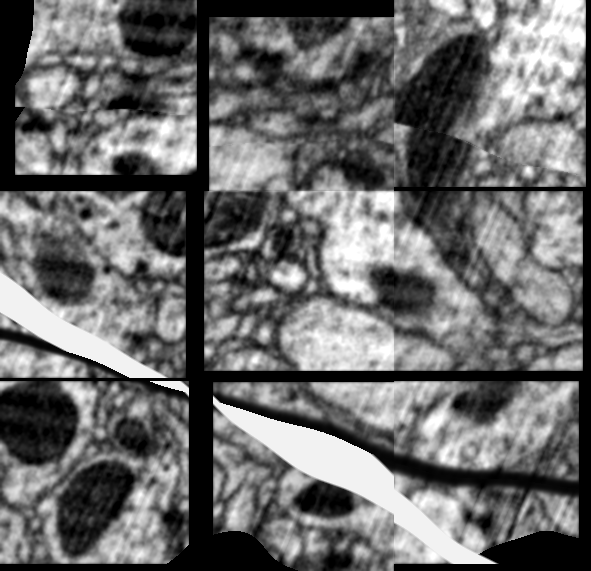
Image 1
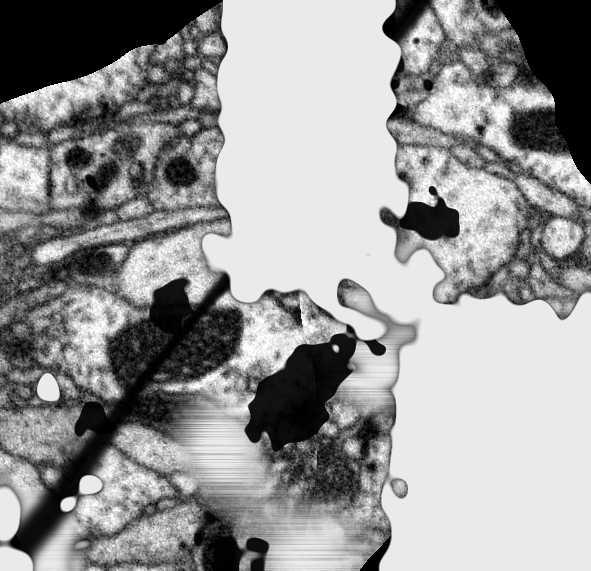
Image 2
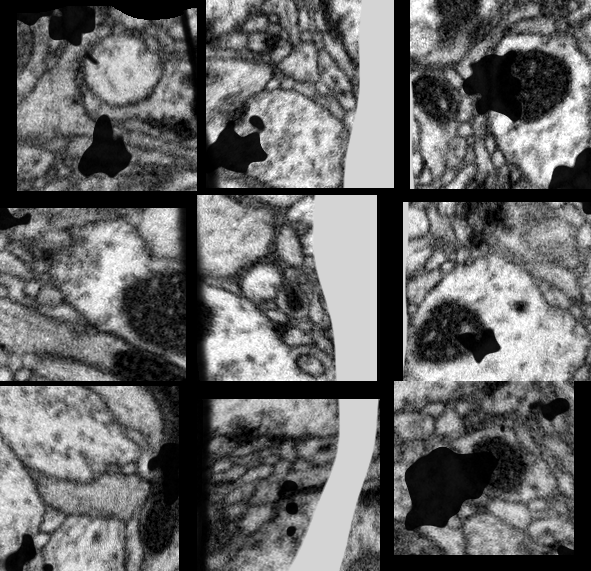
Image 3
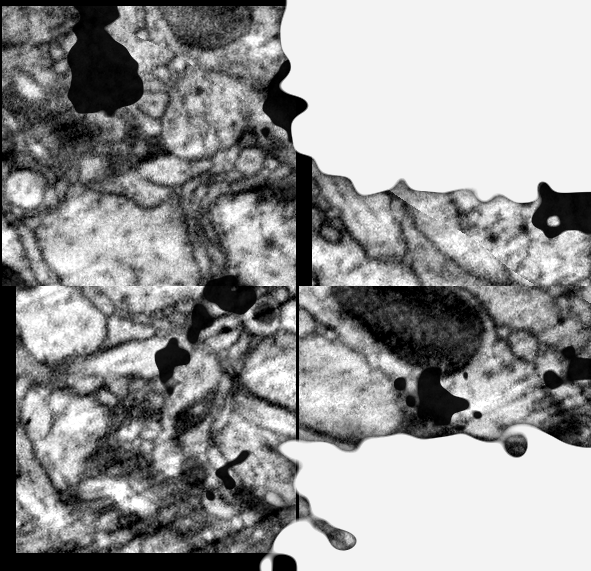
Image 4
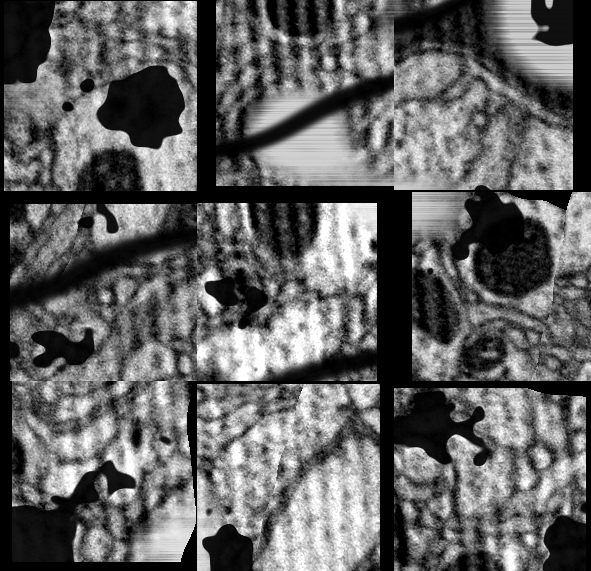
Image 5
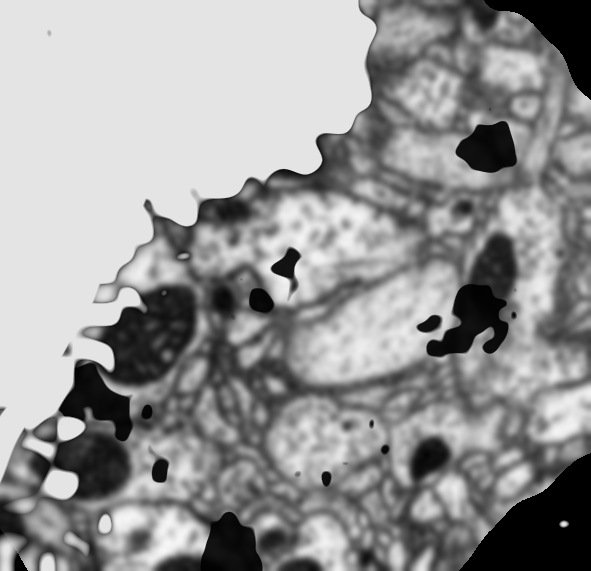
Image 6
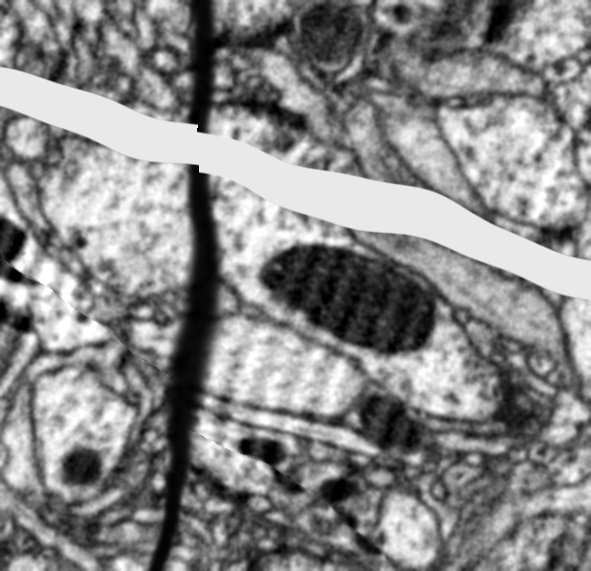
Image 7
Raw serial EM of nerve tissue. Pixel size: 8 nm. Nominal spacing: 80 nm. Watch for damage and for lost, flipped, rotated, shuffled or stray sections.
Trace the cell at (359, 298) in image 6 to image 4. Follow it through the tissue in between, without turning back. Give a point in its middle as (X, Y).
(313, 381)

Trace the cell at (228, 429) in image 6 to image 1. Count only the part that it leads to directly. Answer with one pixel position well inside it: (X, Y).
(173, 320)

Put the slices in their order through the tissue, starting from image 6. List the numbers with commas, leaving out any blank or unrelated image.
6, 1, 5, 3, 2, 7, 4

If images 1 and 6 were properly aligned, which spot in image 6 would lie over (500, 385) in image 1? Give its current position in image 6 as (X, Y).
(491, 252)

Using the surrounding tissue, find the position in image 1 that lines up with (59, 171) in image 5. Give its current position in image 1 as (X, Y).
(165, 271)

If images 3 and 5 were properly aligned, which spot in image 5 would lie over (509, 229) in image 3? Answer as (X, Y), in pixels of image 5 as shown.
(40, 87)

